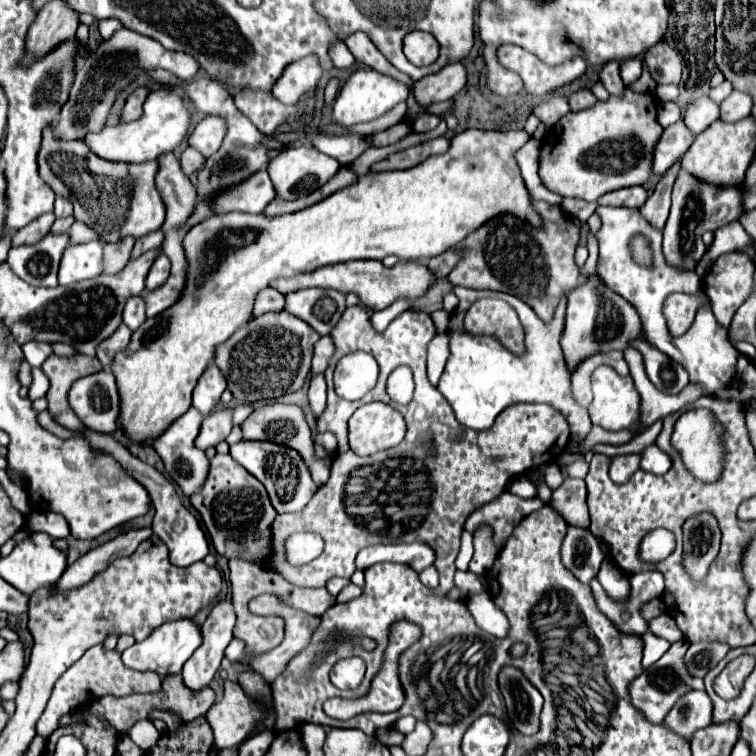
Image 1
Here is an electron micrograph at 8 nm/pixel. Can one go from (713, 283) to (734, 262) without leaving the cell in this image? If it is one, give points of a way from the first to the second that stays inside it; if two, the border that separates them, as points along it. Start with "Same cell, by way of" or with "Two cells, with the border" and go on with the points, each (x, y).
Same cell, by way of (729, 275)

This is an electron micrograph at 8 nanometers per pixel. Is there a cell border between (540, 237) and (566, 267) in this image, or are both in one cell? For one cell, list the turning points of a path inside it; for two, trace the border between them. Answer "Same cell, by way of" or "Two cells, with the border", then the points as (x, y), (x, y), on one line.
Same cell, by way of (550, 256)

